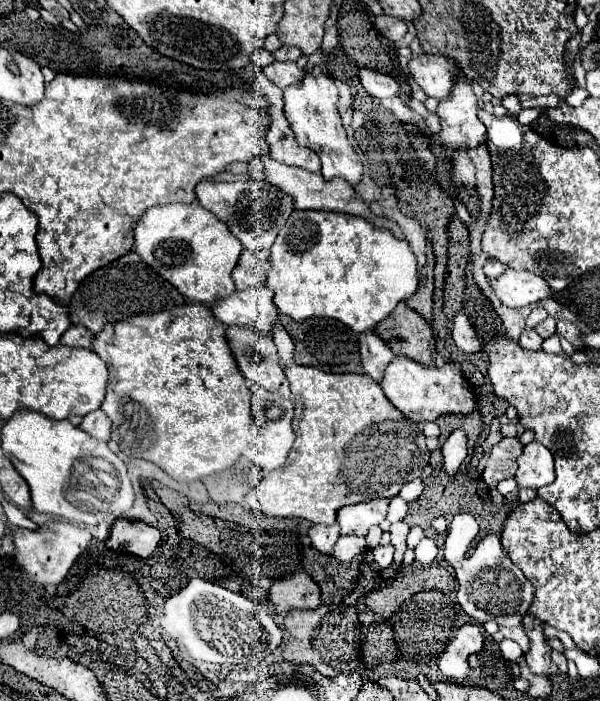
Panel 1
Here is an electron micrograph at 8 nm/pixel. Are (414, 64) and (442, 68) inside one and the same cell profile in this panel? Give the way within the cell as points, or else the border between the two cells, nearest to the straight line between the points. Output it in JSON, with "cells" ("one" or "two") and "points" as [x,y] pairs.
{"cells":"one","points":[[428,69]]}

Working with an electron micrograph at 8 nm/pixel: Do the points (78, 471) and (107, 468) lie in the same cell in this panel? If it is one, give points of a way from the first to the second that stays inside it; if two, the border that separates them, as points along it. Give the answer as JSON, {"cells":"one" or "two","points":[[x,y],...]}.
{"cells":"one","points":[[92,460]]}

